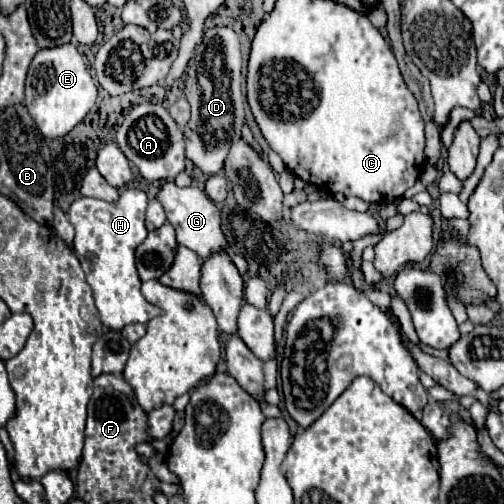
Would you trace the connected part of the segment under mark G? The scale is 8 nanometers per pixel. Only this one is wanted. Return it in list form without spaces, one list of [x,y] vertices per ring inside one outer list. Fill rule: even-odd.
[[[166,182],[162,186],[160,194],[158,194],[158,200],[164,204],[168,222],[176,228],[178,244],[194,250],[200,258],[208,258],[216,252],[226,252],[228,250],[226,236],[220,228],[220,210],[202,190],[198,190],[196,186],[178,188],[174,182]]]

